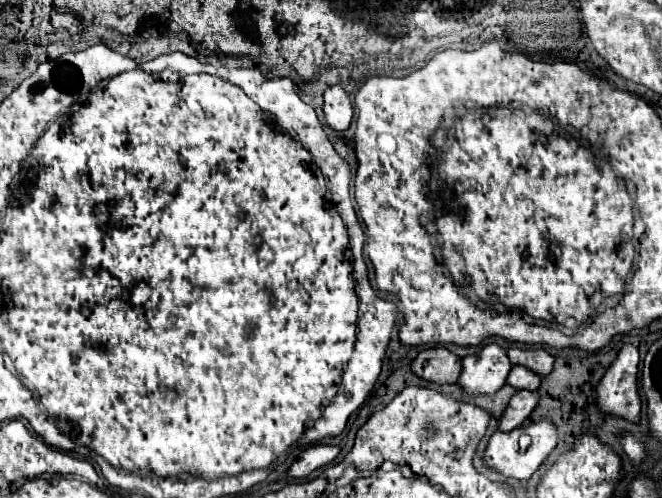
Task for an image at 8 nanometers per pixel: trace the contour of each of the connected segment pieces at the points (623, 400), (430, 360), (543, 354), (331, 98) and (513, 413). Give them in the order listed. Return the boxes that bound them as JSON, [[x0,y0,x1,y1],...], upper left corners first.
[[597,345,641,423],[411,347,461,383],[507,347,553,377],[323,85,353,131],[499,391,537,433]]

